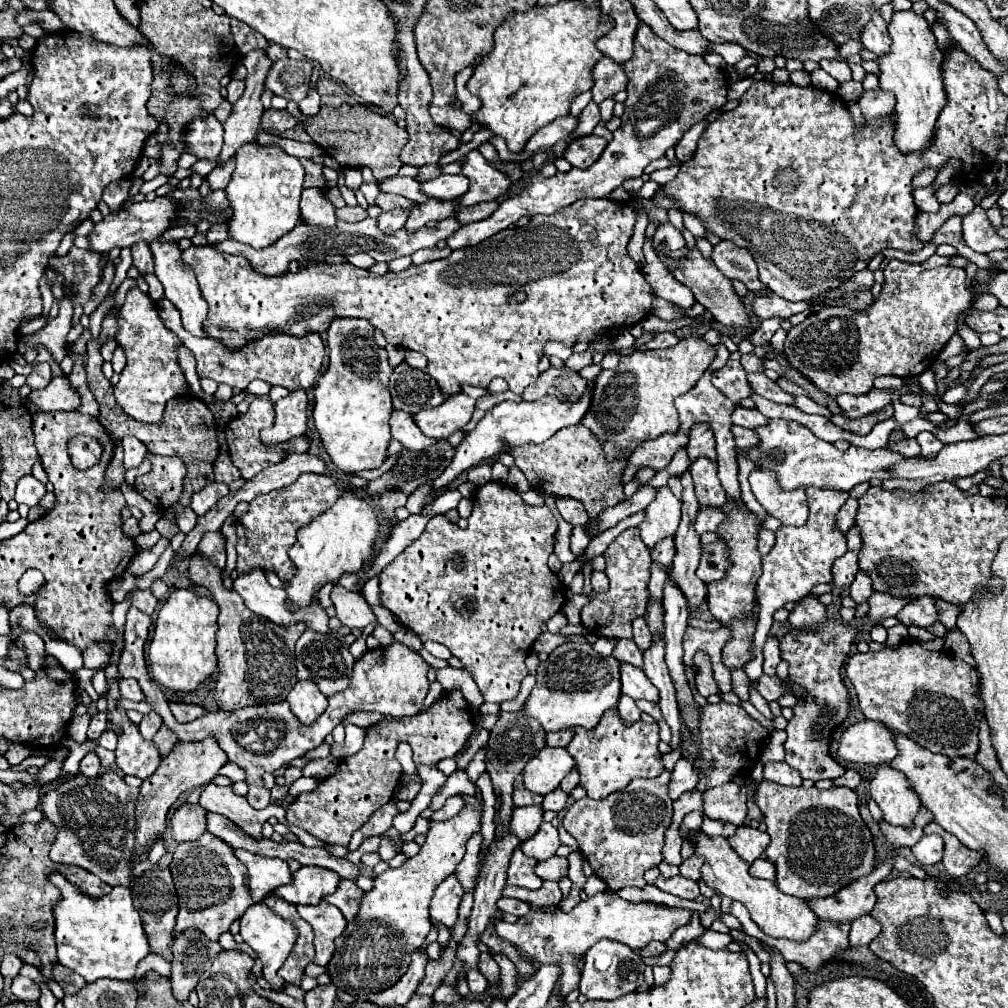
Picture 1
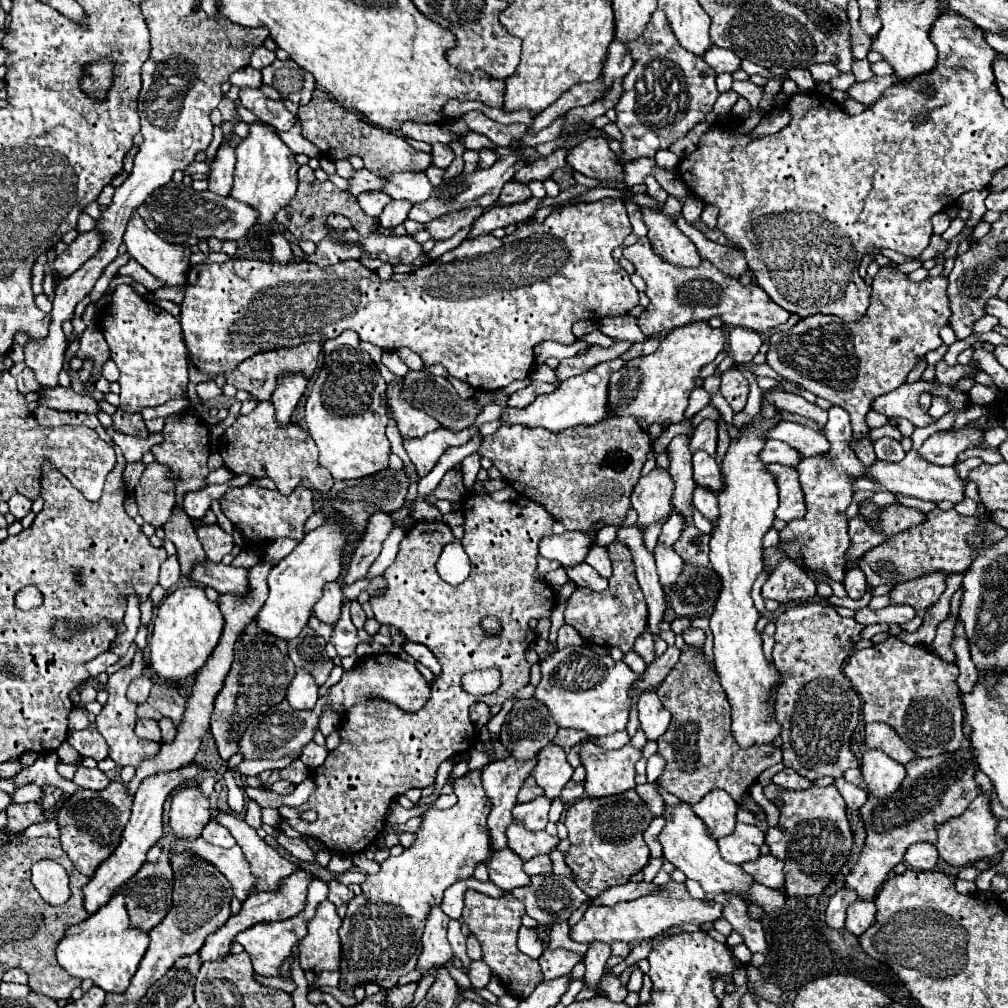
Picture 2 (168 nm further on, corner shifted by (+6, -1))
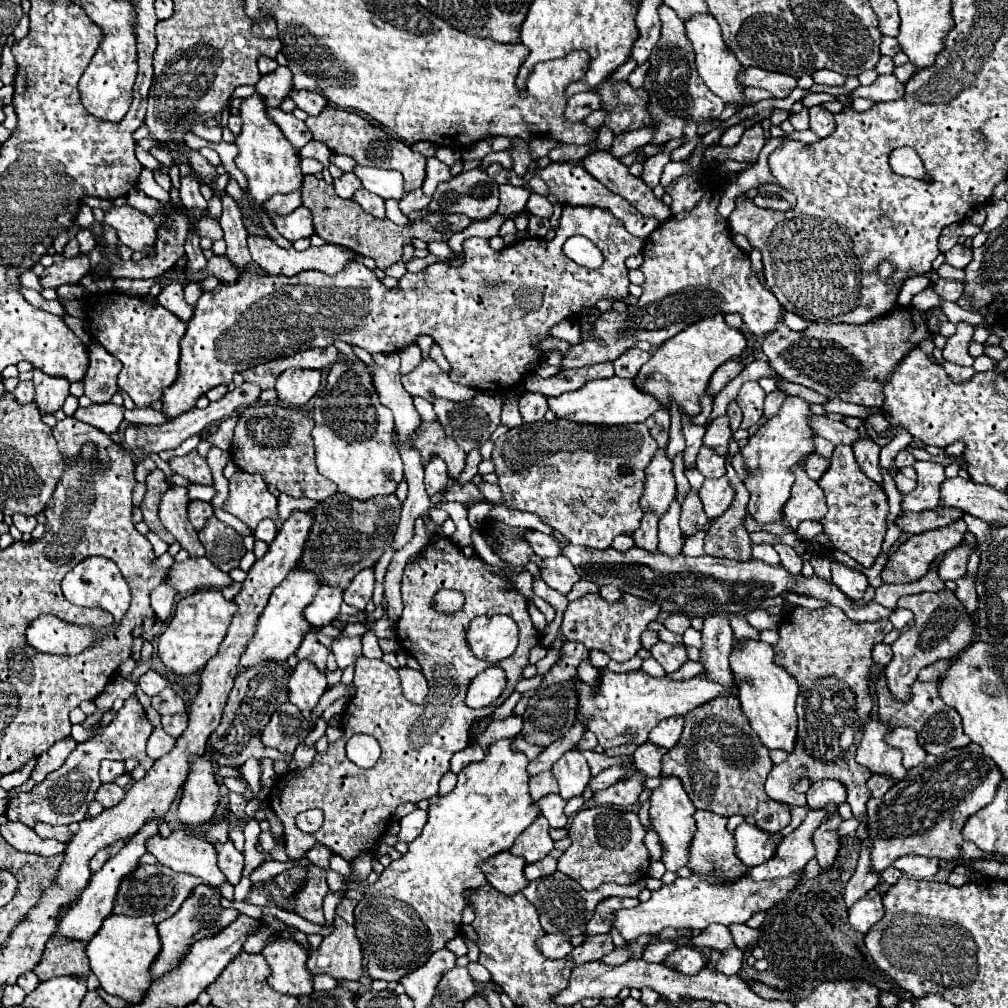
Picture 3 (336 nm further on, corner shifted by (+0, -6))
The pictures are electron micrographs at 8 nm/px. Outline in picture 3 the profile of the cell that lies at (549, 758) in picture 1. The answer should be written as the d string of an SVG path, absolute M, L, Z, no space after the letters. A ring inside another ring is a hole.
M571 749L567 751L553 767L551 767L553 777L559 783L559 795L563 795L565 801L569 801L571 797L577 797L585 791L587 779L591 777L589 773L589 765L585 761L585 757L581 755L581 751Z

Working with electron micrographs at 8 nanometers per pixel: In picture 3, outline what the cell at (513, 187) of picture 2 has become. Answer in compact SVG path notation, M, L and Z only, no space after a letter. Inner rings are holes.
M533 193L525 205L525 209L531 213L531 215L537 215L537 217L551 217L553 213L553 205L547 201L547 197L539 195L539 193Z

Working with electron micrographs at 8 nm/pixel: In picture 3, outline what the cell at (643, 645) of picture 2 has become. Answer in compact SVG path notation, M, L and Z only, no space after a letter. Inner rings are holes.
M655 643L651 649L649 649L651 657L655 657L657 663L661 663L661 667L665 669L665 673L671 673L671 671L677 671L685 661L687 661L687 653L685 653L685 647L673 647L669 643Z

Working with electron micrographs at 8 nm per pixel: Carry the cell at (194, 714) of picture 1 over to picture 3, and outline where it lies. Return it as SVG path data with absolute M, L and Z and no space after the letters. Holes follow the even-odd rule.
M165 689L159 695L151 697L151 705L159 715L177 715L187 711L183 699L173 689Z

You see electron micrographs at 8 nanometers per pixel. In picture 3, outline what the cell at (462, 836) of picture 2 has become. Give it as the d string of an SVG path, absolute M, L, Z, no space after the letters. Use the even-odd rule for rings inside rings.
M511 739L495 741L483 761L469 763L459 773L457 785L449 795L439 797L437 803L429 805L429 819L421 835L409 843L409 851L399 861L393 861L379 875L377 883L367 885L363 901L359 901L355 907L355 933L361 941L367 973L371 979L399 981L401 977L419 969L439 947L459 933L465 907L463 891L469 887L483 887L487 883L479 863L483 863L483 859L495 857L501 851L507 851L539 815L539 809L533 807L527 787L527 763L529 759L523 753L515 753L511 749Z

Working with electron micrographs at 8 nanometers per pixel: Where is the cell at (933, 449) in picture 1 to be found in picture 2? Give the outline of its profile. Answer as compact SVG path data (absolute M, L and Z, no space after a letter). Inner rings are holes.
M909 450L907 456L901 462L895 462L895 464L877 460L869 468L869 476L859 478L857 482L853 482L853 486L855 486L855 490L869 490L869 492L879 492L879 490L901 492L905 496L913 496L913 498L929 500L929 502L949 500L949 502L957 504L957 502L961 502L965 498L965 482L961 478L957 478L955 468L933 466L933 464L925 462L925 458L921 458L921 454L915 452L915 450Z

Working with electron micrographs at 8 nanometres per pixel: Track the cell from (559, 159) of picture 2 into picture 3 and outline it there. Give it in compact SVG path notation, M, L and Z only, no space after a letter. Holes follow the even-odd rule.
M501 185L499 187L501 193L501 203L497 213L501 215L515 215L523 211L523 205L527 203L529 195L533 193L529 187L513 187L513 185Z

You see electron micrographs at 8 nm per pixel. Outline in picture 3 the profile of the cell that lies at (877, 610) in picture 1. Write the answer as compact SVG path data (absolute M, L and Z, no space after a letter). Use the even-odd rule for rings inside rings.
M961 547L961 549L949 551L945 561L939 563L939 579L945 583L945 581L957 581L957 579L965 577L967 563L969 563L969 553L973 549L975 547Z

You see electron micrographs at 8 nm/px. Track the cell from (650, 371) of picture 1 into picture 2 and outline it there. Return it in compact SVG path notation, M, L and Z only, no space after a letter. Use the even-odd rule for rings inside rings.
M691 322L685 326L679 326L671 330L659 344L657 352L649 356L639 356L635 360L629 360L623 364L621 370L611 374L609 384L609 412L613 416L635 416L637 420L645 418L647 424L677 424L685 418L685 408L689 404L689 394L695 388L695 378L699 376L699 370L715 360L715 356L725 348L725 332L721 328L711 328L707 322Z

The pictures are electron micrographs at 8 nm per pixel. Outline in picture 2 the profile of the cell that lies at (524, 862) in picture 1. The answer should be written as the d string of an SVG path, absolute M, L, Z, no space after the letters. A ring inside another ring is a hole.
M509 848L493 852L491 860L487 862L487 870L489 880L505 892L519 886L527 886L531 882L529 876L523 872L523 860L517 858L517 854L513 854L513 850Z

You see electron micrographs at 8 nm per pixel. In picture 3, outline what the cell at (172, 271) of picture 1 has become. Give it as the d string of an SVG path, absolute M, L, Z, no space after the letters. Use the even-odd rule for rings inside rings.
M131 205L113 207L105 211L103 223L115 227L123 245L131 251L145 251L147 257L155 257L155 223L149 215L137 211Z

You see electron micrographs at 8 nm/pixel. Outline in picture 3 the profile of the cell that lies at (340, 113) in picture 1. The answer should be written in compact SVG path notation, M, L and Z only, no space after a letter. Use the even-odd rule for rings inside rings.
M325 107L316 117L309 116L305 124L312 133L313 140L325 143L333 153L343 153L353 157L359 165L371 165L381 169L395 169L401 171L405 177L405 191L419 189L425 179L425 157L415 153L407 143L391 139L381 127L371 125L369 121L361 119L354 111Z

